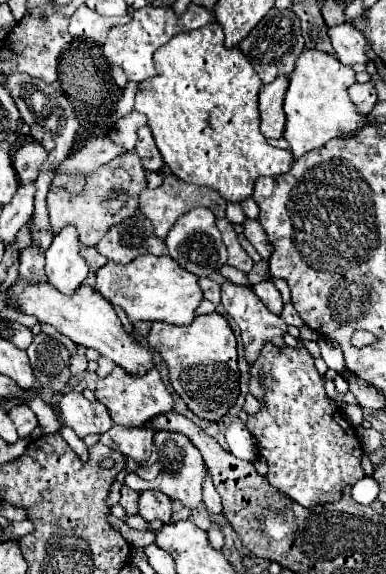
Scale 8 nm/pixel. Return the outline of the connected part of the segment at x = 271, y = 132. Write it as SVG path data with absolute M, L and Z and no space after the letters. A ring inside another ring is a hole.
M278 76L272 84L260 88L260 130L266 138L282 138L286 116L282 110L284 94L288 90L288 76Z

